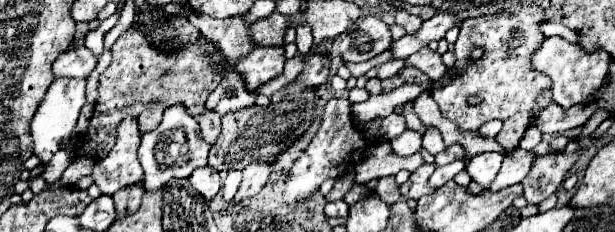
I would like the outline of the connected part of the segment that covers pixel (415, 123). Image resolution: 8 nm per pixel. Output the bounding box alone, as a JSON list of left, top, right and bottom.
[403,102,428,135]

